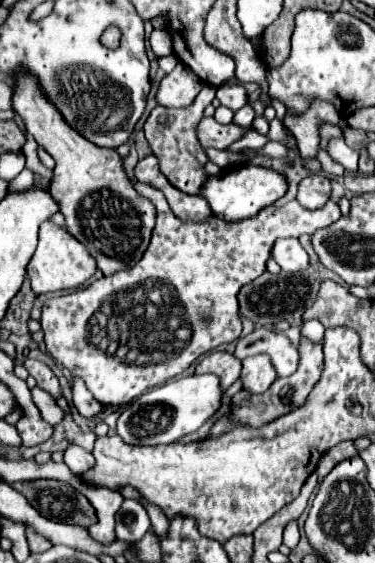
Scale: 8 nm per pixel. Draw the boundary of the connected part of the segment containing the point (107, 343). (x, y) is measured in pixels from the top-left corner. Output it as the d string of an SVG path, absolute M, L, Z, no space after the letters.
M135 183L135 191L147 197L157 209L157 225L141 261L131 269L97 279L85 289L47 299L41 317L45 345L51 357L73 377L83 379L97 401L117 407L123 407L151 387L163 385L169 379L181 375L203 353L239 339L241 321L237 293L241 285L251 283L265 271L265 263L271 257L271 247L275 241L283 237L301 237L303 233L327 227L341 217L339 205L335 201L327 201L325 207L319 207L319 211L303 209L297 201L289 201L279 209L275 205L265 207L251 219L227 223L223 219L211 217L203 219L203 223L191 223L189 219L175 217L165 195L155 187Z

